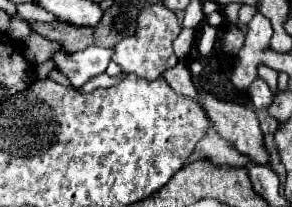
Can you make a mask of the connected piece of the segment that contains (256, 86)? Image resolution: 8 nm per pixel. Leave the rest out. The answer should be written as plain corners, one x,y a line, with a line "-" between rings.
257,78
253,84
251,84
251,100
255,104
255,108
268,107
274,98
269,86
263,80
263,78

